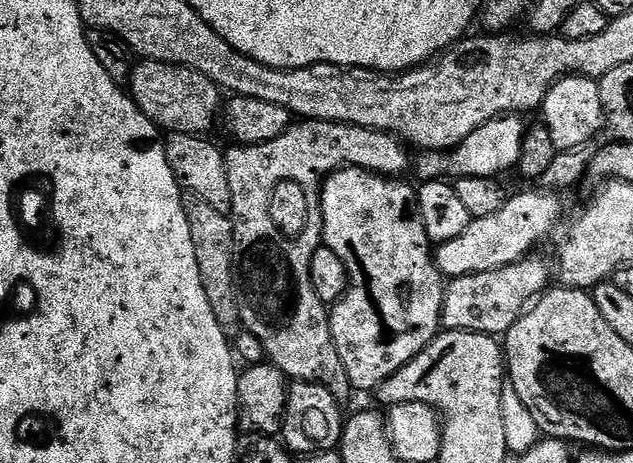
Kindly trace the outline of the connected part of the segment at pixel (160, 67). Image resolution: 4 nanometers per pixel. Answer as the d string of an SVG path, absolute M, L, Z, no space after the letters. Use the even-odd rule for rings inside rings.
M149 60L139 61L135 65L134 70L130 73L128 93L133 98L134 103L144 112L144 116L148 116L154 121L155 126L166 132L193 134L195 136L202 136L210 132L206 130L213 128L214 121L217 118L219 121L220 107L224 102L218 85L212 80L205 78L200 72L196 72L187 66L173 66L167 62L151 62Z

